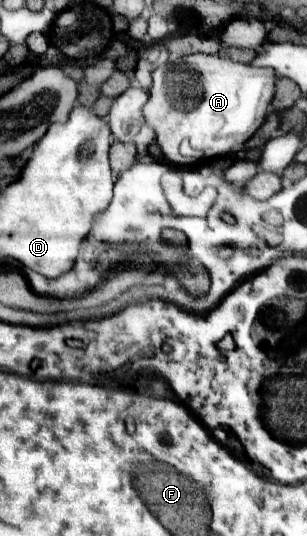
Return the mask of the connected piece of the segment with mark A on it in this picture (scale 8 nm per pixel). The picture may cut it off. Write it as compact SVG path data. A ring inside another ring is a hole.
M192 54L156 68L152 74L152 80L154 82L150 88L150 98L142 108L144 120L156 132L156 142L162 154L172 164L188 166L202 158L214 158L214 156L242 150L244 142L262 126L270 110L272 84L276 82L276 74L270 68L256 68L252 64L240 64L220 56Z

